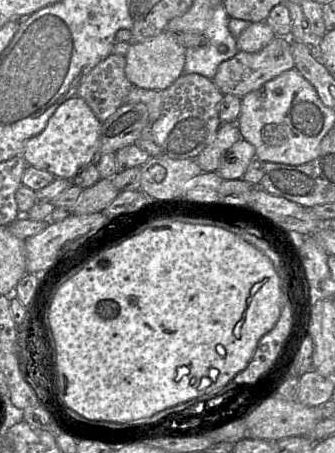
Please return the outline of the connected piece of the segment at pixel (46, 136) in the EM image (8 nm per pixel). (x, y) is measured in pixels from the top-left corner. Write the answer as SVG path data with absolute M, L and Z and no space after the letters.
M75 95L56 109L40 134L27 141L22 156L27 166L47 171L55 178L72 180L81 169L97 159L101 126L102 122L87 102Z

